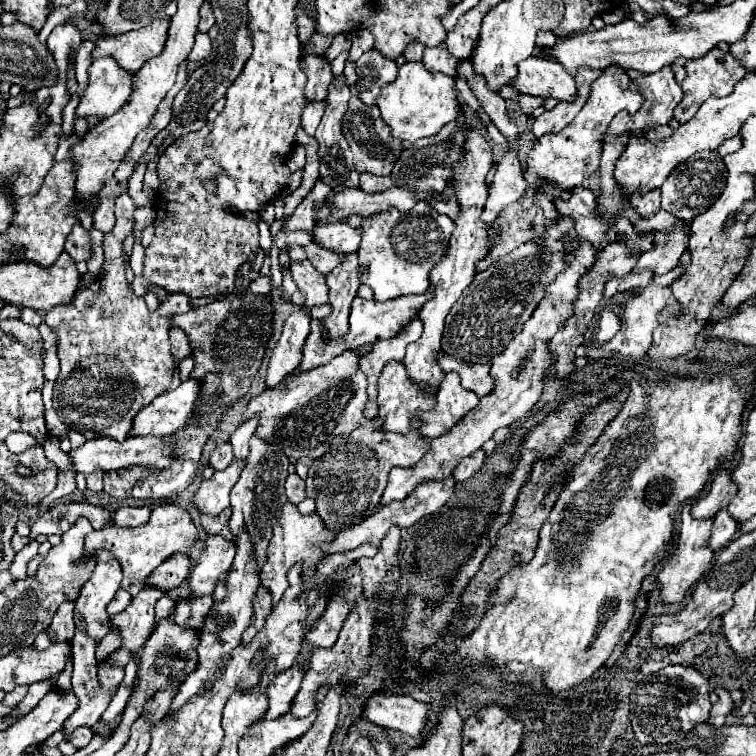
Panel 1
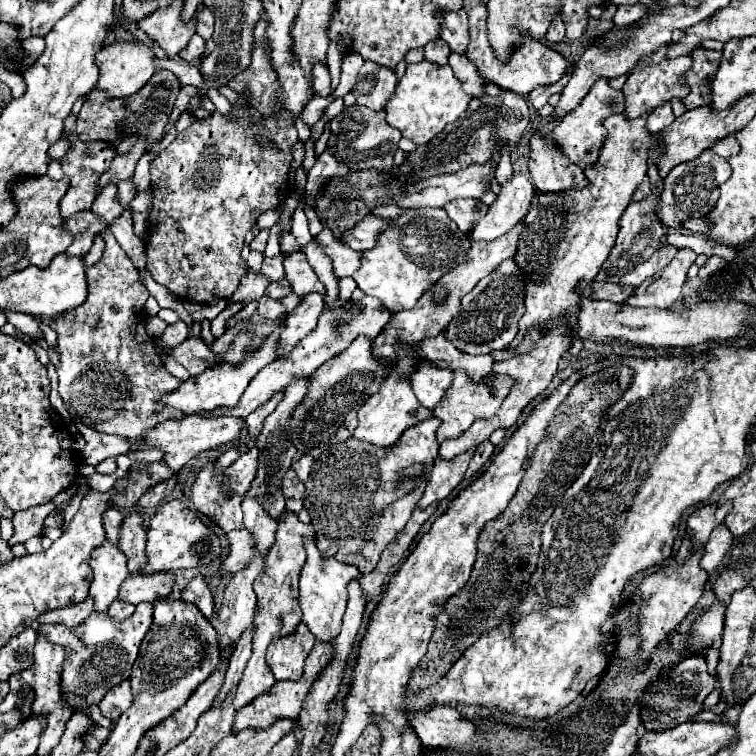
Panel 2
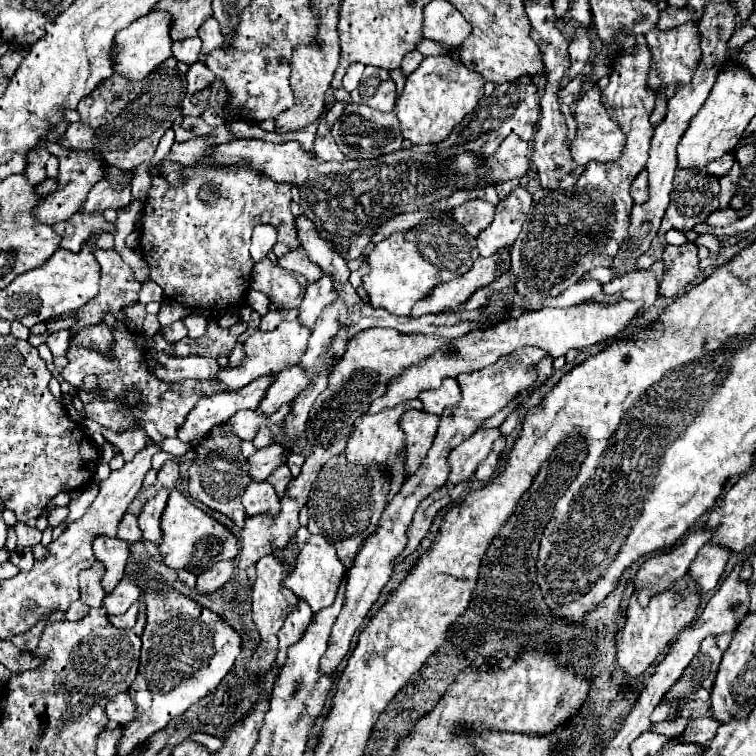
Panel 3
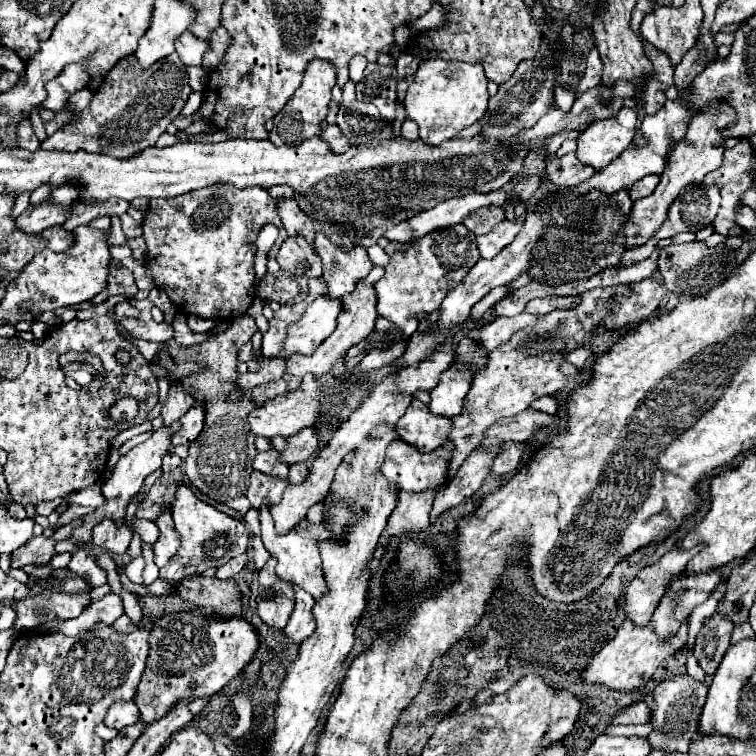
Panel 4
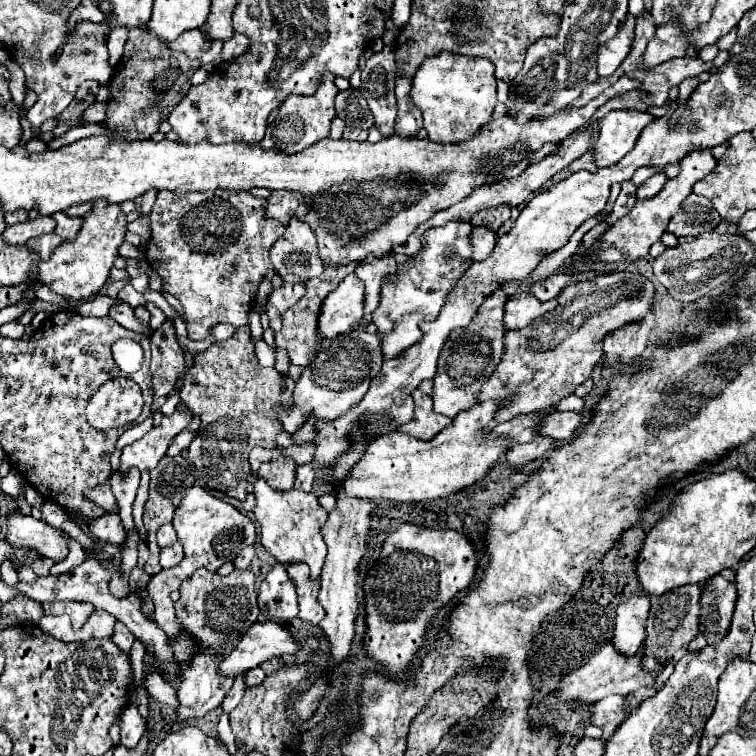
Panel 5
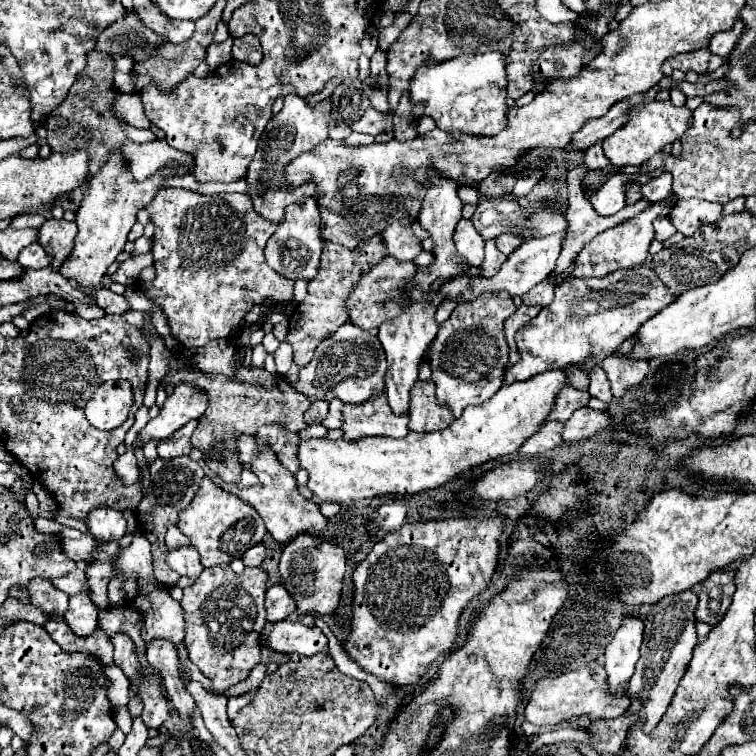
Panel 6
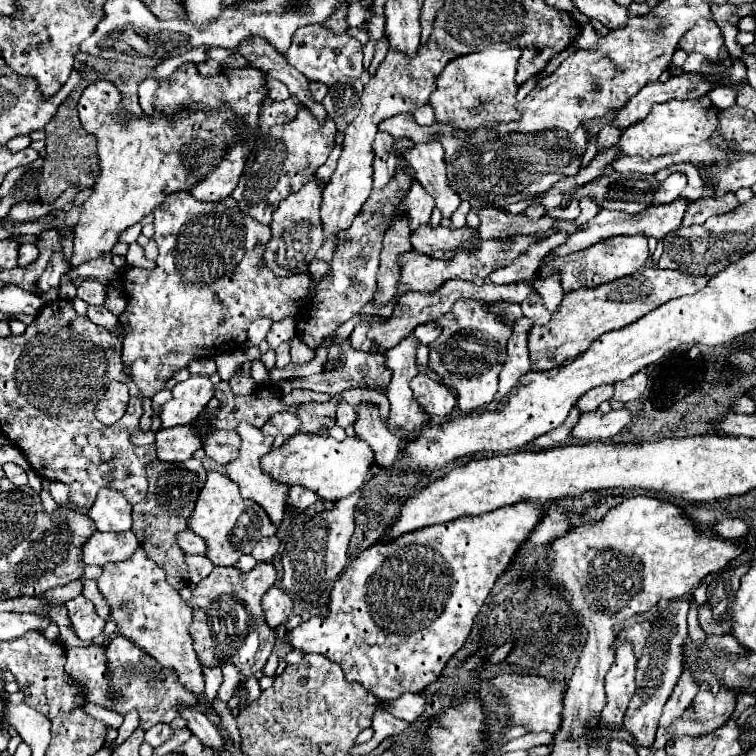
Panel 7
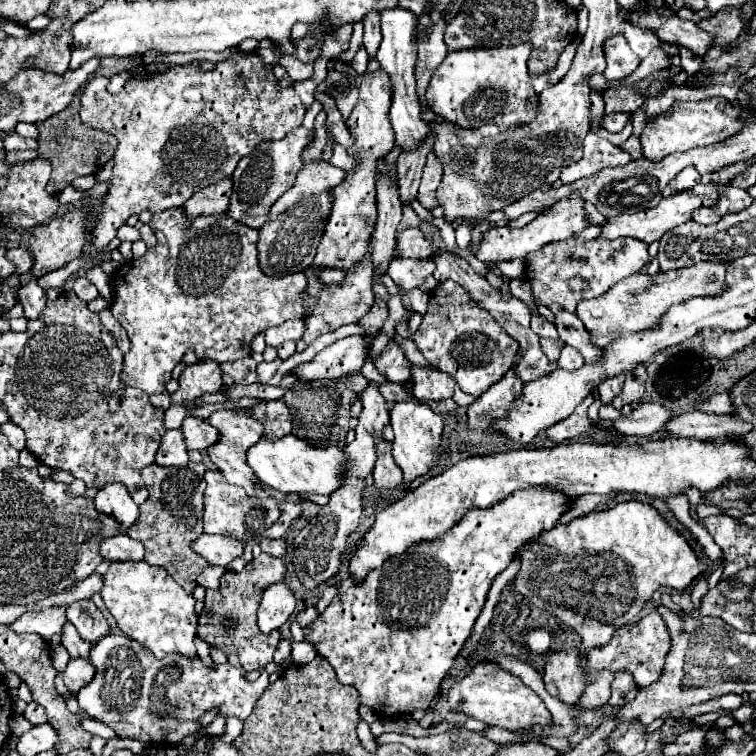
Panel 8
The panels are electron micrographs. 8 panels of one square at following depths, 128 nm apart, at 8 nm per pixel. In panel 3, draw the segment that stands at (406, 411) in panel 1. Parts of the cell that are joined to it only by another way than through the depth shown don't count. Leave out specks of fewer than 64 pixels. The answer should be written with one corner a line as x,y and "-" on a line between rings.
419,398
408,400
396,408
384,408
382,412
378,414
364,414
360,418
356,418
354,422
354,428
352,428
352,434
348,438
348,444
346,444
346,454
348,454
348,462
354,462
362,468
368,468
370,464
378,464
382,468
388,468
390,476
392,476
392,490
388,494
388,500
398,494
398,490
402,488
404,484
404,432
400,428
400,416
406,412
406,410
422,410
423,404

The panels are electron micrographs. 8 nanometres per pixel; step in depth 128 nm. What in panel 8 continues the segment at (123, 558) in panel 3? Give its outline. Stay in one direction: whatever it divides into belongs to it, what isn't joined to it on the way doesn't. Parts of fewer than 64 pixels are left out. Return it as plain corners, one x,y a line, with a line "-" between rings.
106,484
100,488
94,498
94,506
102,514
112,514
122,532
126,532
138,518
138,506
130,498
124,484

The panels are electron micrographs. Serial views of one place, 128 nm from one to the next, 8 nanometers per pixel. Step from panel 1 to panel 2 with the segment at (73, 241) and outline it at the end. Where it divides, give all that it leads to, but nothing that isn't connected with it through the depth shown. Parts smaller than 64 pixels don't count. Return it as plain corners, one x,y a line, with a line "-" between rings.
78,212
76,216
70,216
66,220
66,228
68,232
74,234
74,242
68,246
66,254
70,256
84,256
90,246
92,246
92,240
96,234
100,234
106,224
94,214
94,212

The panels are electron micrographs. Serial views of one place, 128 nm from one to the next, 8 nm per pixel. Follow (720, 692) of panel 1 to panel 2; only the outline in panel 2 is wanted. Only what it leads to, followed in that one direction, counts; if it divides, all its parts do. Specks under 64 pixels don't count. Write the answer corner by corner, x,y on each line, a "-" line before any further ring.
710,647
705,651
704,656
707,661
708,672
713,677
716,678
716,675
717,675
716,667
718,665
719,658
720,658
719,649
714,649
714,648

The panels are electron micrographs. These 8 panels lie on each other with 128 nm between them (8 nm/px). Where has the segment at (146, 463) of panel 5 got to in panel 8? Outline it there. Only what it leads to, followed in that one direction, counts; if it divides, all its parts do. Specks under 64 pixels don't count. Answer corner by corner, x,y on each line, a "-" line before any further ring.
204,360
198,364
188,366
180,376
180,388
170,396
172,404
184,406
188,412
192,412
196,406
196,398
204,394
218,392
222,388
222,370
218,362

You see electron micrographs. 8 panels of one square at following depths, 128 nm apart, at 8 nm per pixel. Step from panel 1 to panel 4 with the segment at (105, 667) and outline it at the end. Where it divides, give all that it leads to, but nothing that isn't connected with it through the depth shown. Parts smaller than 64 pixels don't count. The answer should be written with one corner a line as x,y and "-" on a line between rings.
130,700
130,702
116,702
112,704
112,708
108,708
108,714
106,714
106,720
104,724
110,726
110,728
116,728
116,730
122,730
124,726
130,726
130,724
136,724
138,722
138,708
136,704

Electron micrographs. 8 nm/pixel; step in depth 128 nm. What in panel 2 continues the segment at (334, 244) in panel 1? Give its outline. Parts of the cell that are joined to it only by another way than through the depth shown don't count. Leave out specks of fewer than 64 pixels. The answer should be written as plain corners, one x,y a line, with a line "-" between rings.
366,216
360,220
360,224
356,224
356,228
348,228
348,232
342,232
340,240
358,252
364,252
368,248
374,246
376,234
382,232
384,228
388,228
390,220
384,218
376,218
376,216

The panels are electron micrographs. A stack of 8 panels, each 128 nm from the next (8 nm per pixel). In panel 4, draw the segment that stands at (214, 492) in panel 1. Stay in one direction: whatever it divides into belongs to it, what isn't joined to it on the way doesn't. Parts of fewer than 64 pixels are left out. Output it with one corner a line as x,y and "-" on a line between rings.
302,428
296,436
286,438
286,448
278,452
278,460
284,464
294,464
294,462
308,462
316,456
320,448
318,436
314,428

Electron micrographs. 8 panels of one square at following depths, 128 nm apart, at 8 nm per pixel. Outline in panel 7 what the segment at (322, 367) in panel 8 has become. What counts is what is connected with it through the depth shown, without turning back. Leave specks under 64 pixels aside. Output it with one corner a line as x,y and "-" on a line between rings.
448,280
444,282
434,294
422,294
422,292
406,292
398,298
398,304
392,312
390,318
386,318
384,322
360,322
354,330
352,330
352,348
356,350
370,350
372,342
378,344
378,352
384,352
384,348
392,348
396,346
404,336
408,336
416,326
432,322
440,316
444,316
444,312
448,312
452,308
452,304
456,304
456,300
508,300
510,304
522,304
522,300
534,290
534,282
514,282
514,284
474,284
468,280

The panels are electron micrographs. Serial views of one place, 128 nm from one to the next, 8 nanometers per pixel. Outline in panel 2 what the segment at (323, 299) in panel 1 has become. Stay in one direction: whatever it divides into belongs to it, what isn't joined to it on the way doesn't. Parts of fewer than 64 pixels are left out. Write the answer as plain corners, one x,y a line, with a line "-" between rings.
292,252
288,258
284,258
284,270
298,296
308,296
312,292
324,294
324,284
318,280
316,272
312,272
304,252

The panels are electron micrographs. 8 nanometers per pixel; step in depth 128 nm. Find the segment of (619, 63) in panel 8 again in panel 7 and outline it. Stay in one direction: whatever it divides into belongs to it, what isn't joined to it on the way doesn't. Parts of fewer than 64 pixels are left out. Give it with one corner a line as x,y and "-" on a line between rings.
591,24
581,27
580,34
576,38
574,45
583,49
596,48
599,40
599,35
595,32

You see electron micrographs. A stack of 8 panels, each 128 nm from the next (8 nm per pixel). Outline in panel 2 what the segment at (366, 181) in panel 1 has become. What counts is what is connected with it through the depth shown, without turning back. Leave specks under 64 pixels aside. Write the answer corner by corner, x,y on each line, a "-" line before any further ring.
320,216
320,220
322,220
322,232
314,238
316,240
316,244
320,244
322,246
322,250
326,252
326,256
330,256
332,258
332,272
334,272
334,276
336,278
342,278
342,276
352,276
360,266
360,254
362,252
352,252
348,246
344,246
344,244
340,244
340,240
336,240
336,236
332,234
332,230
328,228
328,224
324,222
324,218

